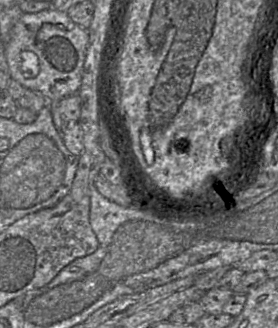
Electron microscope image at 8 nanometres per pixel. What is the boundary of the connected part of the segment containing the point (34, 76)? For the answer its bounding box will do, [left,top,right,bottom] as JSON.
[5,6,88,101]

